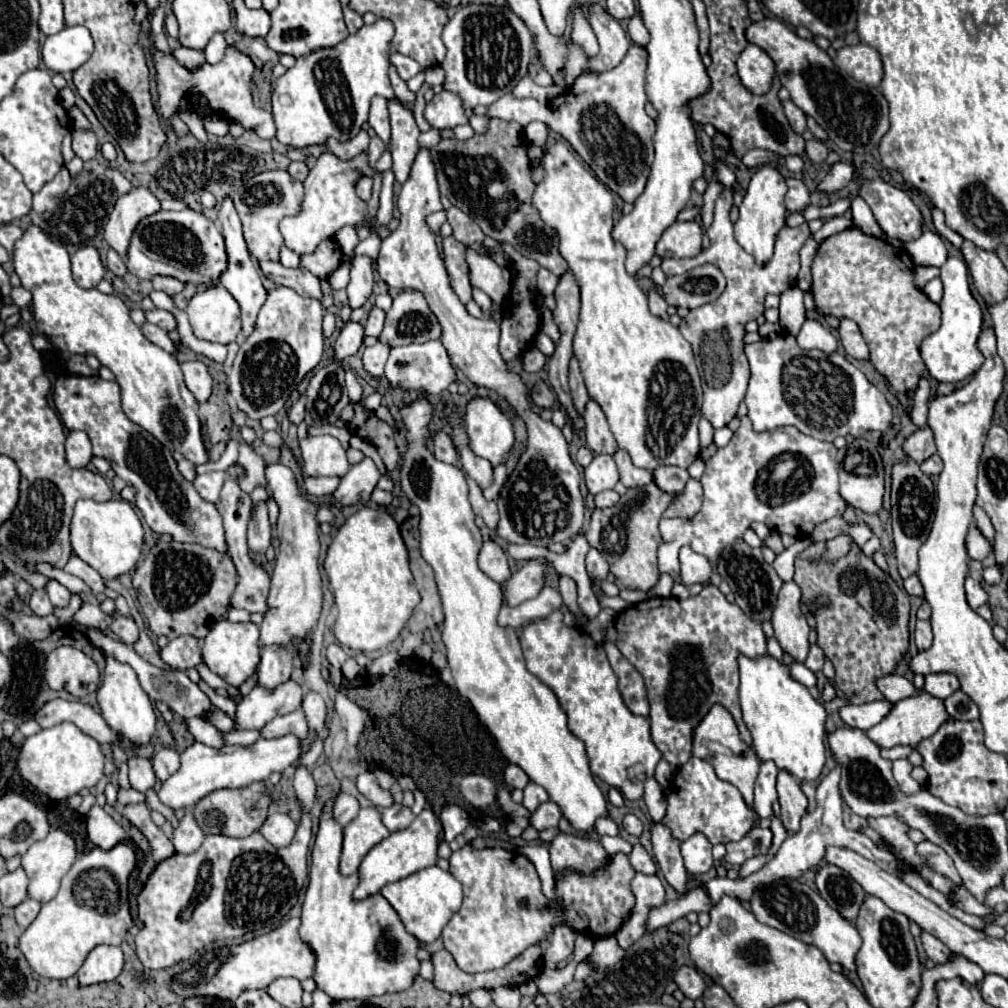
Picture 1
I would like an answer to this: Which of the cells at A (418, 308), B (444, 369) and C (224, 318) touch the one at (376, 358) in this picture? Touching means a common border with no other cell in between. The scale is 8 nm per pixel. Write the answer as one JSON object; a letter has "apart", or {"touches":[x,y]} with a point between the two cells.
{"A":{"touches":[385,343]},"B":{"touches":[385,362]},"C":"apart"}

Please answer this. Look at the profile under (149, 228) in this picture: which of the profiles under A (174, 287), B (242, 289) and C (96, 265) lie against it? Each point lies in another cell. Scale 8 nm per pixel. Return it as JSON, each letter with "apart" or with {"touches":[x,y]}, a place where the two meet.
{"A":{"touches":[170,277]},"B":{"touches":[224,247]},"C":"apart"}

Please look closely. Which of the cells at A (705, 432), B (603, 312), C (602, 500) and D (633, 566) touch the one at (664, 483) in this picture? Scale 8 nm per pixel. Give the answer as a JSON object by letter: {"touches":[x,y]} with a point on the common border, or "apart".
{"A":"apart","B":{"touches":[670,465]},"C":"apart","D":{"touches":[664,490]}}

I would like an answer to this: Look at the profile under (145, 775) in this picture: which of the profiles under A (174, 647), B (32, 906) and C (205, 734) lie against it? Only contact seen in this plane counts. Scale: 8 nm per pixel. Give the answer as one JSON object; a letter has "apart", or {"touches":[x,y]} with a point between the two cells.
{"A":"apart","B":"apart","C":"apart"}

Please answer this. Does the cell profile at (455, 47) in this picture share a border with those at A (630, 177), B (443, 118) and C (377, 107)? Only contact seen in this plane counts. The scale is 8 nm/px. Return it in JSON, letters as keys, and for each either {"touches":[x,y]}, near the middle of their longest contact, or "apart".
{"A":{"touches":[498,98]},"B":{"touches":[457,96]},"C":"apart"}

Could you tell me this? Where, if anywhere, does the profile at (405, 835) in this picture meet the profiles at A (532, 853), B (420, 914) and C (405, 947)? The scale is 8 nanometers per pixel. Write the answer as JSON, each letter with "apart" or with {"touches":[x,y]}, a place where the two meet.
{"A":"apart","B":{"touches":[406,876]},"C":{"touches":[354,890]}}

